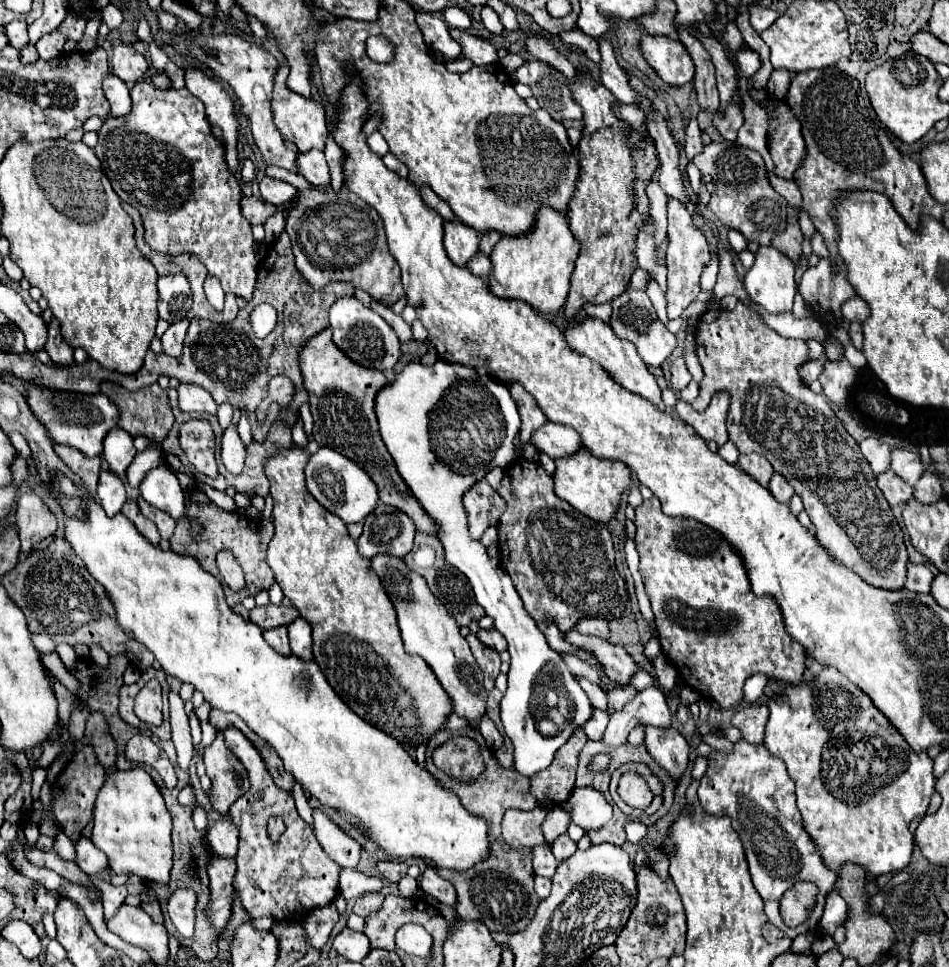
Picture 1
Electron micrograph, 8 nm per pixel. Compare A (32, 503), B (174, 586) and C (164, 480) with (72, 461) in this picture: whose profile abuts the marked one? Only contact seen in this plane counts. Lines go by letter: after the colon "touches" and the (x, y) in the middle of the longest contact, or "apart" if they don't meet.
A: apart
B: touches (89, 492)
C: apart

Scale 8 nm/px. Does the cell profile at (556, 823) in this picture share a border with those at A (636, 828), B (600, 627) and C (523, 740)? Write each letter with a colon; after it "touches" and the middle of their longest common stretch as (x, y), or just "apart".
A: apart
B: apart
C: apart

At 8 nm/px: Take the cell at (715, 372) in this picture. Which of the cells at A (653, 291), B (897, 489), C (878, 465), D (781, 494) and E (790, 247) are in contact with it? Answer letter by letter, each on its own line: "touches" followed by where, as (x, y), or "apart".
A: apart
B: touches (882, 492)
C: touches (866, 460)
D: touches (786, 479)
E: apart

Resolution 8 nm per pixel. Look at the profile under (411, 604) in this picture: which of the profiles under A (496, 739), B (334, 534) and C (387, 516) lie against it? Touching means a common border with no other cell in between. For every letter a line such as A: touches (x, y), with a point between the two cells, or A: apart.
A: touches (480, 720)
B: touches (402, 640)
C: touches (386, 554)

